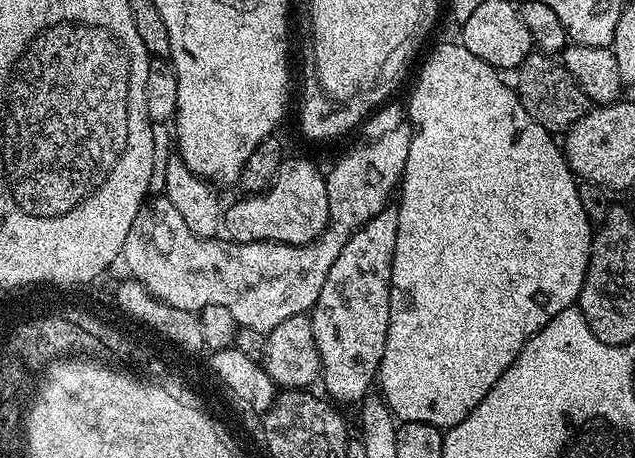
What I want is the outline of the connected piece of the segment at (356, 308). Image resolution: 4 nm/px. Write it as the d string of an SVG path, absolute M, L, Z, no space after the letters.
M389 205L381 209L371 221L363 223L350 237L350 241L342 245L342 253L338 253L338 261L330 265L330 273L326 273L326 285L322 285L322 293L318 293L316 306L310 312L314 345L318 345L320 358L319 382L324 383L325 389L328 390L327 398L337 404L359 404L369 394L367 391L371 385L373 387L377 382L386 345L386 333L390 325L392 258L397 237L398 213L395 206Z

